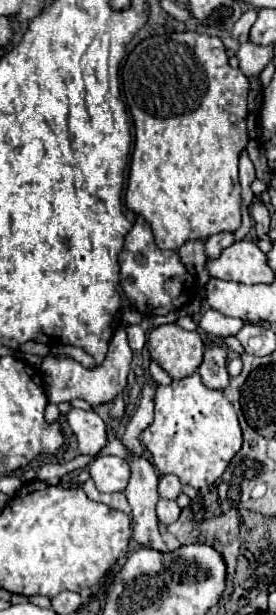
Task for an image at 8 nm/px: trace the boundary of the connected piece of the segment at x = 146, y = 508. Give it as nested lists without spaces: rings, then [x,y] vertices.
[[[115,438],[111,440],[105,448],[103,448],[97,456],[115,455],[125,458],[131,466],[131,480],[125,488],[125,496],[131,504],[131,510],[133,510],[133,520],[131,520],[131,530],[133,530],[133,538],[141,544],[141,546],[147,546],[147,548],[155,548],[157,552],[167,552],[169,548],[165,546],[161,534],[159,534],[159,528],[157,528],[157,516],[155,516],[155,504],[159,500],[157,496],[157,484],[159,484],[159,474],[155,470],[155,466],[149,462],[149,458],[145,454],[139,454],[135,456],[123,442],[121,438]]]

